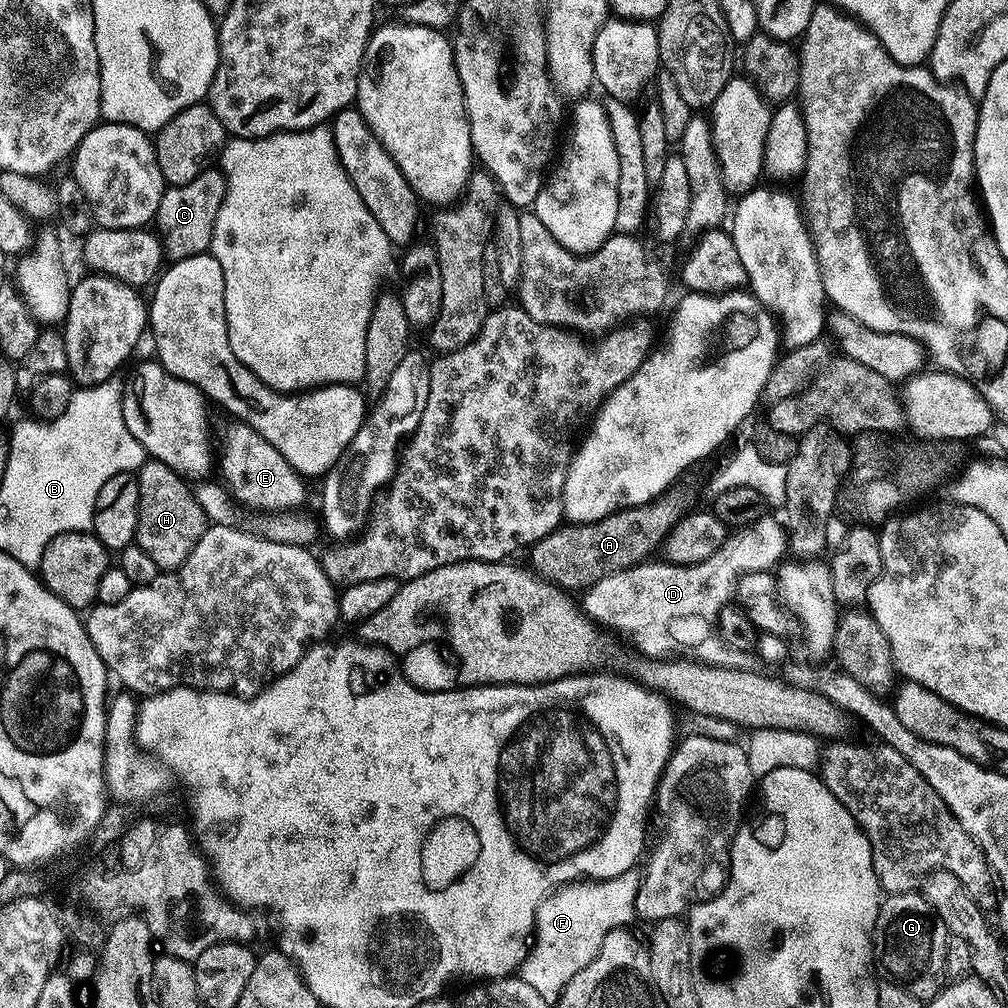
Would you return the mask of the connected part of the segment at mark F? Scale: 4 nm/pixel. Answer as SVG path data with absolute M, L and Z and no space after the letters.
M633 870L614 880L573 882L557 888L536 911L534 943L531 945L528 958L524 961L520 972L523 980L530 982L530 986L534 986L534 990L538 990L542 998L546 998L549 1006L555 1005L564 987L580 970L584 970L590 962L594 962L608 934L616 928L628 926L631 920L637 919L636 895L640 889L640 878L641 873Z

